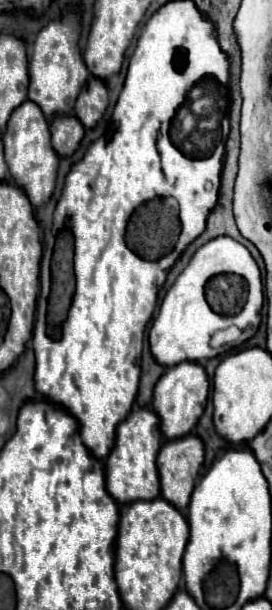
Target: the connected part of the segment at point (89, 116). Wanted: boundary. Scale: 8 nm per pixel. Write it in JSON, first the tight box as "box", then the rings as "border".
{"box":[74,76,108,128],"border":[[[90,76],[88,84],[84,86],[84,90],[80,92],[80,96],[76,100],[74,114],[82,122],[84,128],[94,128],[98,124],[98,120],[104,116],[106,108],[108,108],[106,86],[102,80]]]}

